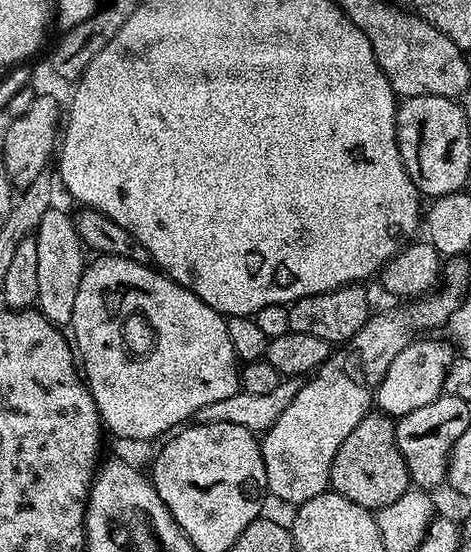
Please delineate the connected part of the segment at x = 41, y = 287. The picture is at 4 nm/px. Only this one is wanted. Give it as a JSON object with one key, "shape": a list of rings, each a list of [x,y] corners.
{"shape":[[[58,206],[51,207],[44,218],[40,218],[33,239],[36,242],[37,311],[42,312],[48,322],[59,326],[69,325],[72,310],[76,306],[76,290],[80,290],[80,278],[86,273],[88,263],[87,253],[82,239],[78,237],[71,213],[61,212]]]}

